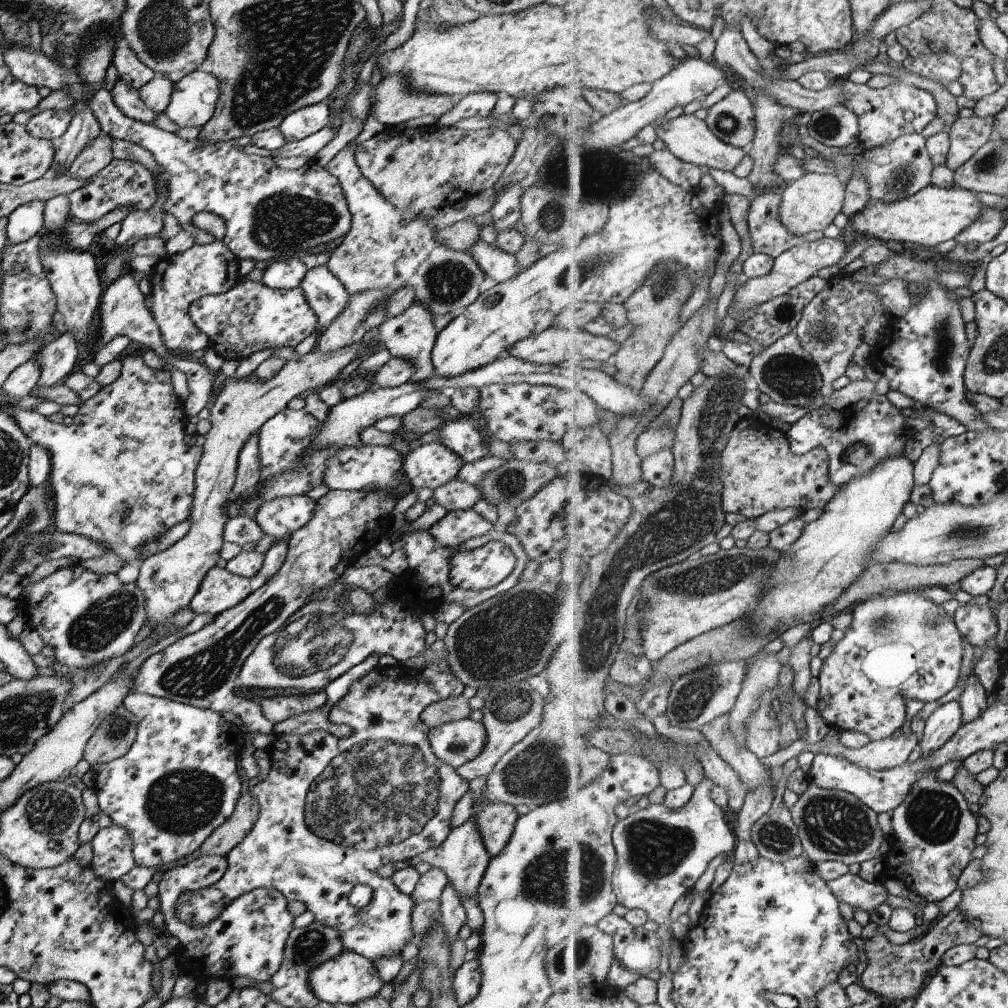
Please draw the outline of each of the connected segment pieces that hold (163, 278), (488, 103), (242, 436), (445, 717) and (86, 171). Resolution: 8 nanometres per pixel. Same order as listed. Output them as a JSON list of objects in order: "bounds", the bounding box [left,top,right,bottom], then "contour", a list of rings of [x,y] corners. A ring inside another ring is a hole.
[{"bounds":[149,241,239,351],"contour":[[[215,241],[208,245],[190,246],[185,252],[179,254],[165,255],[156,264],[154,272],[150,275],[150,299],[152,300],[151,307],[149,308],[152,317],[157,323],[163,344],[166,346],[167,351],[170,350],[203,350],[207,348],[208,340],[205,333],[202,333],[191,322],[188,312],[188,306],[195,300],[205,295],[216,295],[219,293],[227,292],[233,285],[239,281],[237,272],[239,268],[238,258],[222,243],[222,241]]]},{"bounds":[437,92,498,127],"contour":[[[494,92],[469,93],[462,97],[449,112],[441,115],[437,124],[448,127],[461,118],[469,118],[470,116],[485,118],[485,116],[490,116],[497,99],[498,95]]]},{"bounds":[134,332,382,628],"contour":[[[376,332],[333,352],[309,351],[298,360],[284,362],[269,380],[260,381],[252,376],[245,379],[230,378],[226,382],[214,405],[210,408],[209,430],[204,434],[202,453],[194,470],[192,507],[188,516],[190,525],[186,535],[165,551],[145,557],[139,566],[134,583],[142,592],[145,601],[146,622],[154,622],[154,628],[166,621],[174,612],[187,605],[197,592],[201,578],[215,565],[219,549],[224,543],[222,528],[229,518],[225,505],[229,500],[234,483],[238,452],[245,441],[272,416],[286,408],[291,398],[303,396],[307,390],[323,388],[335,381],[339,370],[354,362],[359,356],[371,356],[382,346]]]},{"bounds":[419,695,470,728],"contour":[[[461,695],[448,698],[426,706],[419,715],[421,722],[428,728],[441,726],[442,724],[466,719],[470,713],[467,699]]]},{"bounds":[66,131,112,179],"contour":[[[100,131],[70,162],[66,173],[70,177],[89,179],[112,159],[112,138]]]}]

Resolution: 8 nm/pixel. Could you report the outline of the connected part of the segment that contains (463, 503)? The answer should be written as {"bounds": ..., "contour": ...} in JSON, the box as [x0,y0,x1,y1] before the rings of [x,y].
{"bounds":[432,478,480,511],"contour":[[[453,478],[434,488],[432,498],[437,505],[442,506],[446,511],[466,511],[471,509],[471,506],[480,499],[480,494],[471,484]]]}

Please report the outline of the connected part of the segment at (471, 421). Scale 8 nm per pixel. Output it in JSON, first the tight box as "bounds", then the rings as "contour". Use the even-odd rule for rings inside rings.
{"bounds":[438,408,489,463],"contour":[[[475,408],[470,415],[463,415],[463,417],[460,417],[454,422],[445,422],[445,424],[438,429],[439,443],[446,446],[450,451],[453,451],[463,463],[472,463],[489,455],[487,445],[484,445],[481,441],[481,436],[475,429],[475,426],[478,424],[476,419],[478,419],[479,416],[480,411],[478,408]]]}

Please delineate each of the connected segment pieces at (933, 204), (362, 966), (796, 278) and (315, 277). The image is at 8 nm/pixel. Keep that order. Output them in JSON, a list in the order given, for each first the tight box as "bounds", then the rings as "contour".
[{"bounds":[850,185,985,246],"contour":[[[929,185],[917,194],[892,203],[870,201],[868,205],[853,215],[850,223],[860,235],[897,242],[909,242],[918,246],[937,246],[941,242],[953,241],[969,225],[976,222],[983,215],[985,205],[975,191],[954,186],[953,189],[939,188]]]},{"bounds":[307,950,384,1006],"contour":[[[347,950],[313,967],[312,971],[308,972],[307,982],[309,990],[318,1001],[322,1000],[327,1004],[348,1004],[349,1006],[364,998],[377,995],[384,984],[382,980],[379,980],[376,968],[370,960]]]},{"bounds":[734,236,850,311],"contour":[[[837,236],[835,238],[820,238],[816,241],[803,241],[801,244],[796,244],[783,255],[776,258],[776,264],[771,271],[771,274],[758,279],[747,279],[744,286],[737,290],[734,302],[738,304],[737,308],[742,311],[748,311],[750,308],[756,307],[758,304],[766,303],[767,300],[775,298],[780,294],[787,294],[792,288],[798,284],[804,283],[812,276],[815,276],[821,268],[837,265],[847,254],[850,246],[848,242]]]},{"bounds":[298,265,347,331],"contour":[[[325,265],[305,271],[298,287],[318,322],[318,331],[325,328],[344,309],[347,291]]]}]

